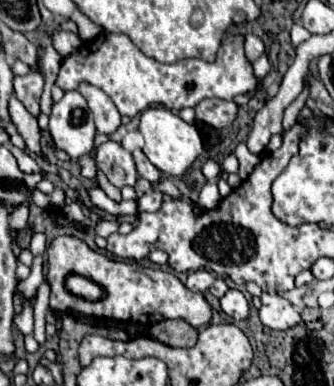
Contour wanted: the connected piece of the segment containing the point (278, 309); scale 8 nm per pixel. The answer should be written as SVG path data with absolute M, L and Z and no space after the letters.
M263 292L261 302L263 302L263 306L259 310L259 316L267 328L287 330L301 322L301 316L299 316L299 312L295 312L295 306L289 300L285 300L283 296Z

